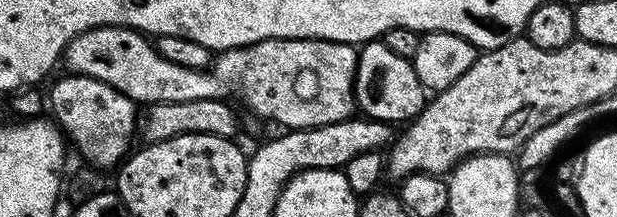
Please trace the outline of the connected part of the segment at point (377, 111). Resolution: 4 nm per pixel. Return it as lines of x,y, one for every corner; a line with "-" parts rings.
377,38
368,41
359,49
356,57
356,81
354,82
354,104
357,109
360,108
365,117
369,120
382,120
385,122
411,122
416,119
418,113
422,111
426,103
426,90
422,82
418,82
418,74
414,74
414,66
411,60
398,58
390,46
384,44
383,39

